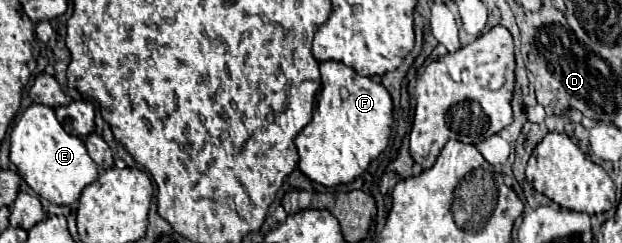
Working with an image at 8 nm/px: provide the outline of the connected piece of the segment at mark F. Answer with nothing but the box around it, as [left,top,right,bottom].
[295,62,393,186]

